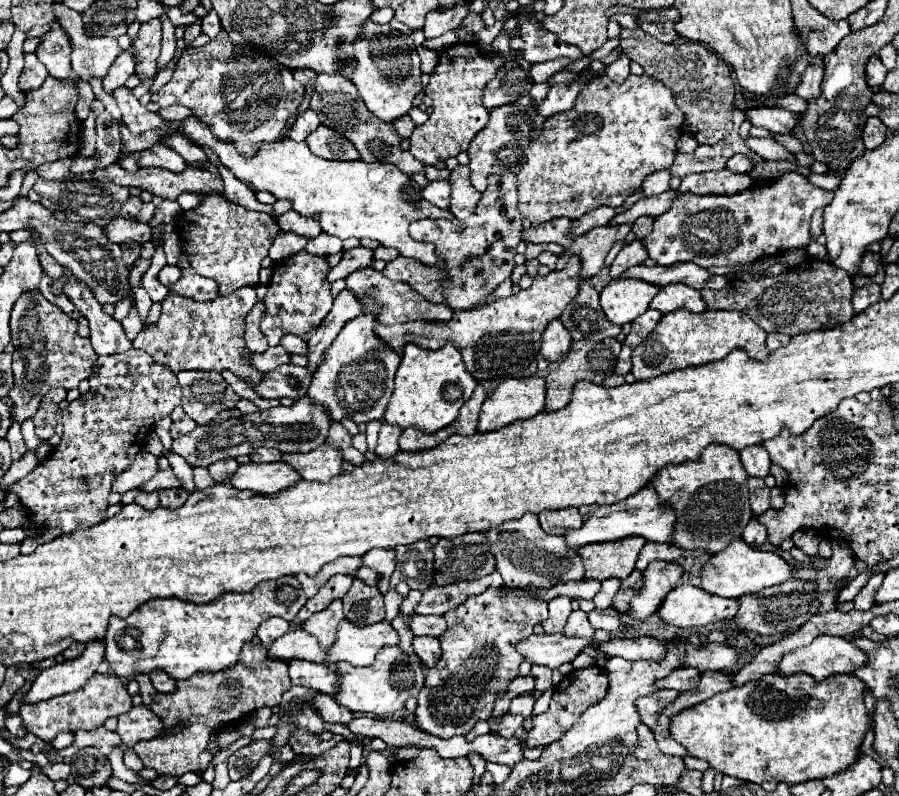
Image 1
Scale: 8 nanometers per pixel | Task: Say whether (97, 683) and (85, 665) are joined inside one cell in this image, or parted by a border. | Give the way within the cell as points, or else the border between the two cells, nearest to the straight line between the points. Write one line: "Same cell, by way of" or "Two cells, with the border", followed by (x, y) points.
Two cells, with the border (22, 705), (37, 704), (44, 700), (50, 700), (50, 698), (79, 690), (82, 686), (85, 686), (88, 678), (96, 673)

